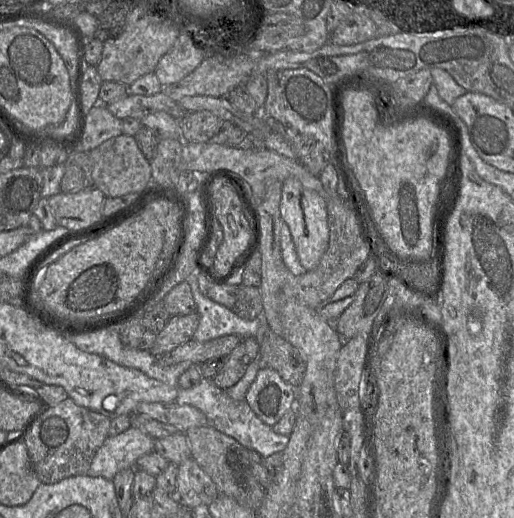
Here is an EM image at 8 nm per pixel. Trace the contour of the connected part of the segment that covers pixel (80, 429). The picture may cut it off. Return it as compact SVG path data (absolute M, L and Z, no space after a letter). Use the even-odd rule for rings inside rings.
M67 398L51 408L32 426L25 443L33 471L43 484L55 484L63 479L86 475L91 463L109 437L111 419L77 405Z

